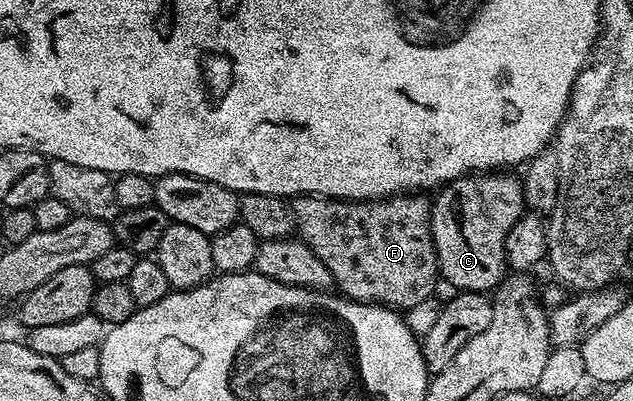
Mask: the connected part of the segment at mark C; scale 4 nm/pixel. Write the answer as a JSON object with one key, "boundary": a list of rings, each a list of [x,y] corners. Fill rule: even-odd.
{"boundary":[[[502,170],[485,174],[471,174],[452,180],[433,197],[430,209],[430,225],[432,238],[438,255],[438,271],[441,279],[451,284],[451,289],[460,292],[489,293],[497,289],[508,272],[504,242],[508,238],[508,230],[524,215],[522,186],[517,175],[505,176]]]}

